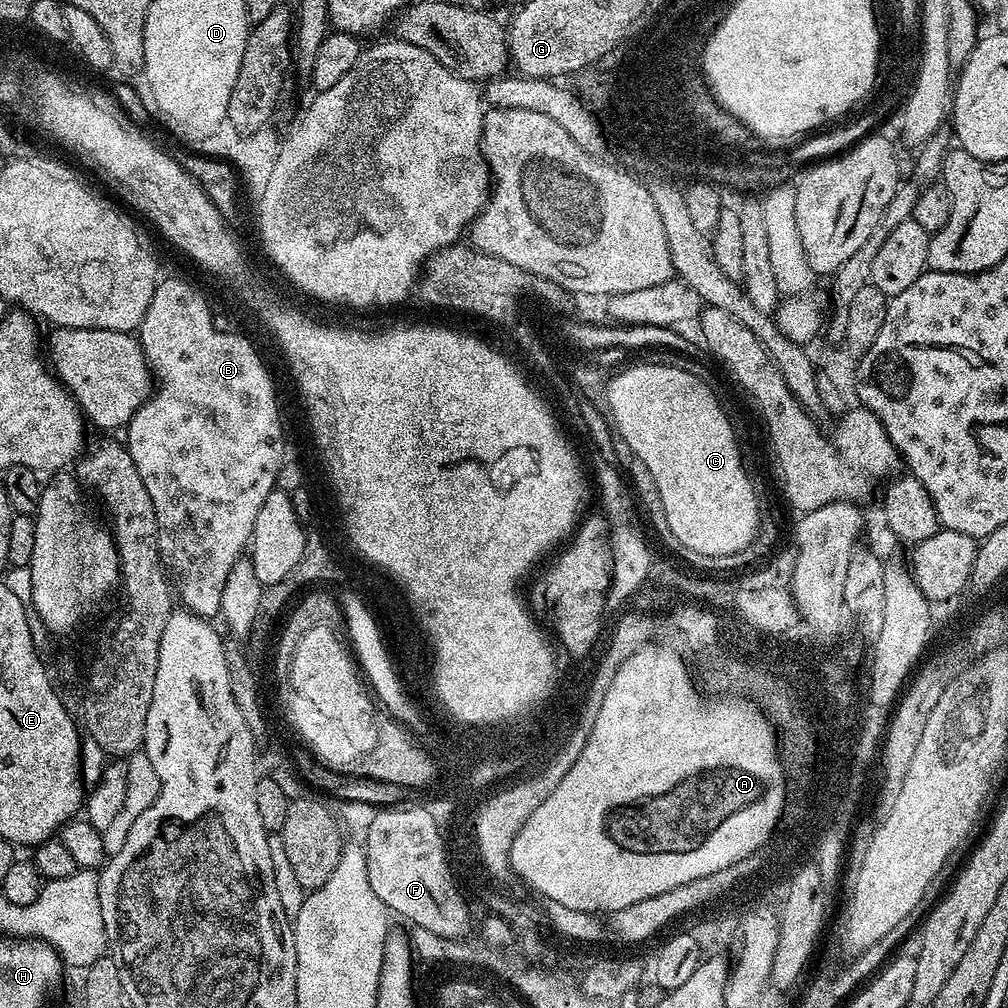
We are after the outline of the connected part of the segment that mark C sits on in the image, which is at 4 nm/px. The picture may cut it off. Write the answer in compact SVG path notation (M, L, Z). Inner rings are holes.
M636 362L633 368L624 368L616 377L607 381L607 399L606 408L610 413L611 423L615 431L626 440L627 445L633 450L639 467L648 472L654 480L654 486L657 487L658 497L662 502L662 508L665 510L666 520L669 523L670 530L674 532L674 538L682 546L688 547L692 551L697 551L702 555L732 555L735 552L742 551L755 541L758 531L756 498L758 493L757 486L752 485L752 480L748 477L748 472L744 469L744 460L740 457L740 448L736 430L728 418L725 405L720 405L716 401L716 396L700 381L701 377L694 372L687 372L681 368L676 368L673 364L657 364L655 362Z

